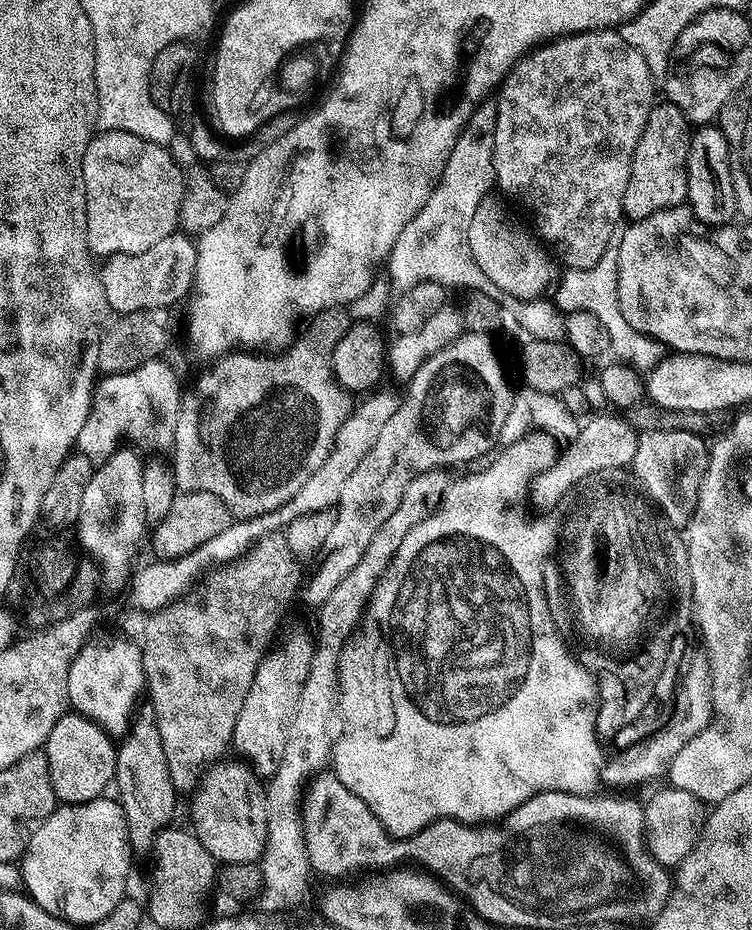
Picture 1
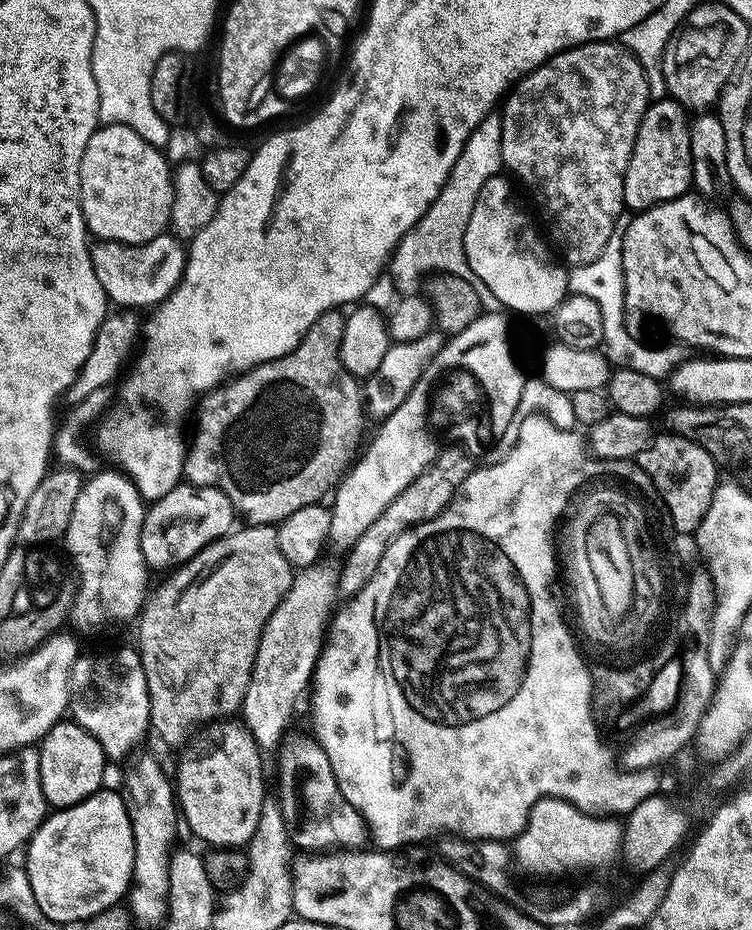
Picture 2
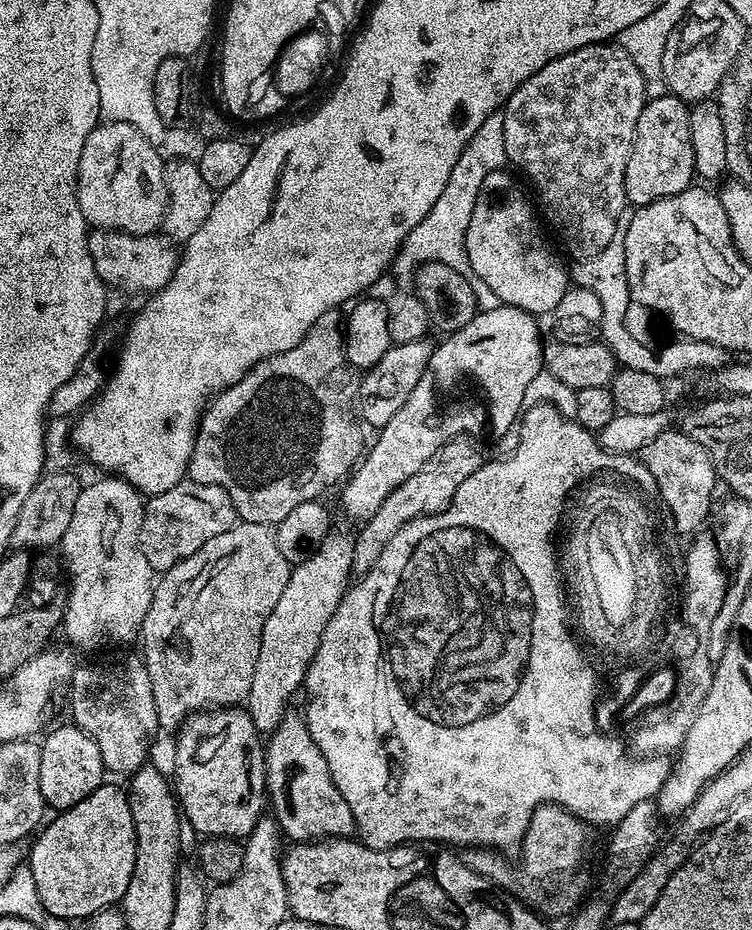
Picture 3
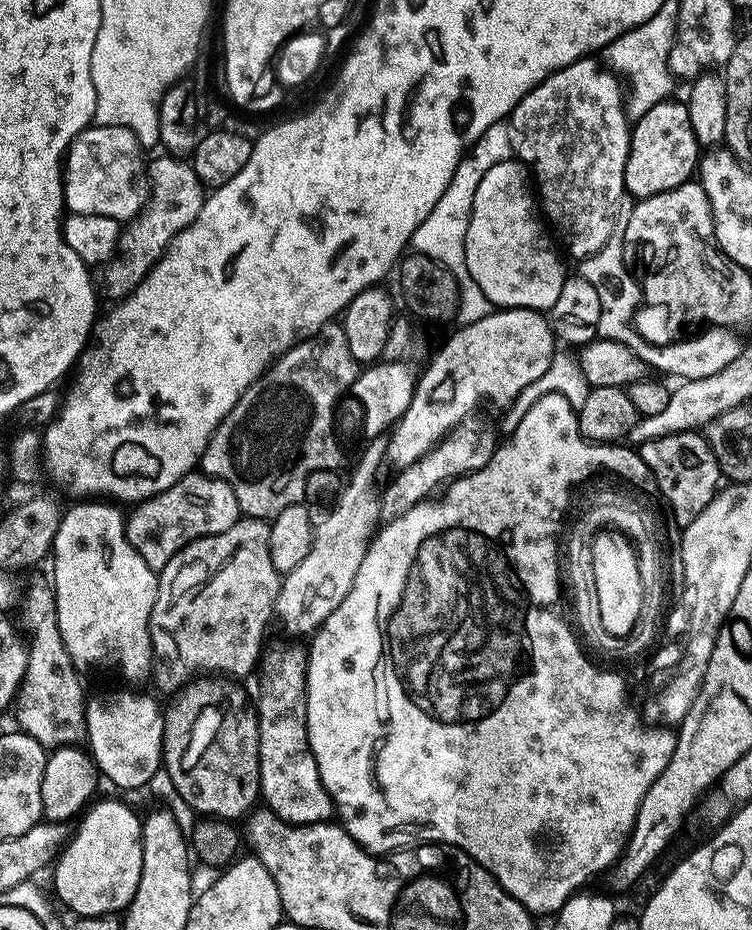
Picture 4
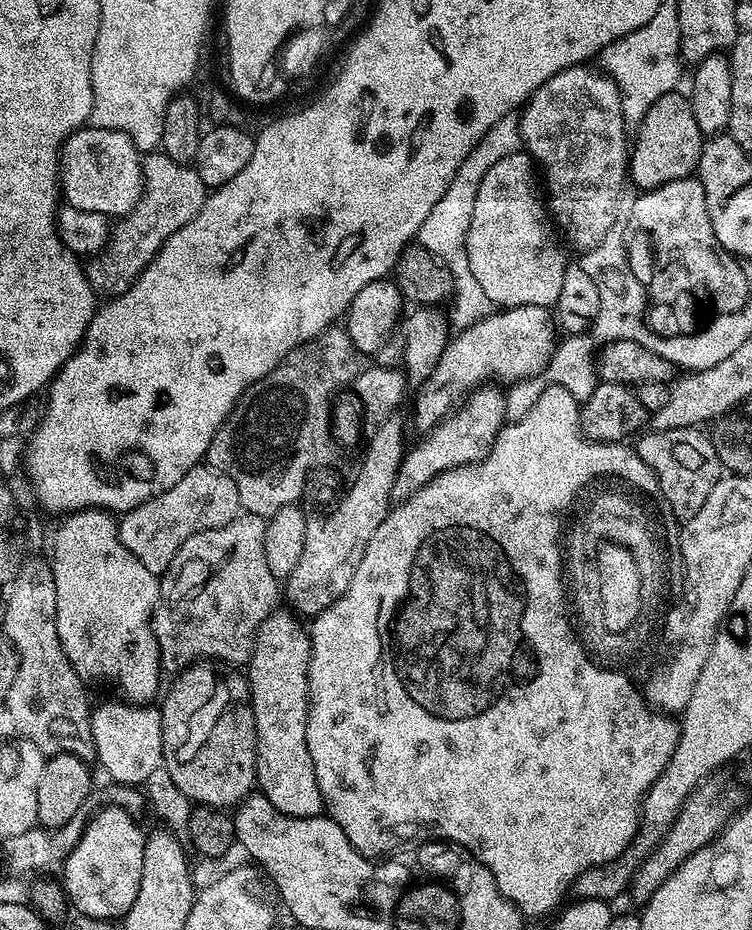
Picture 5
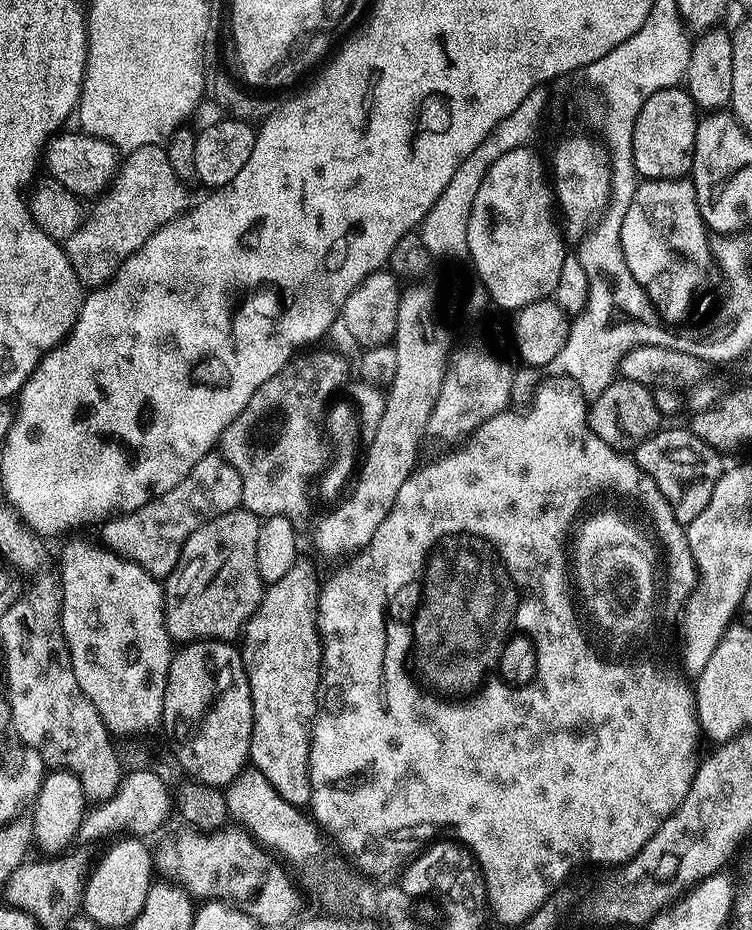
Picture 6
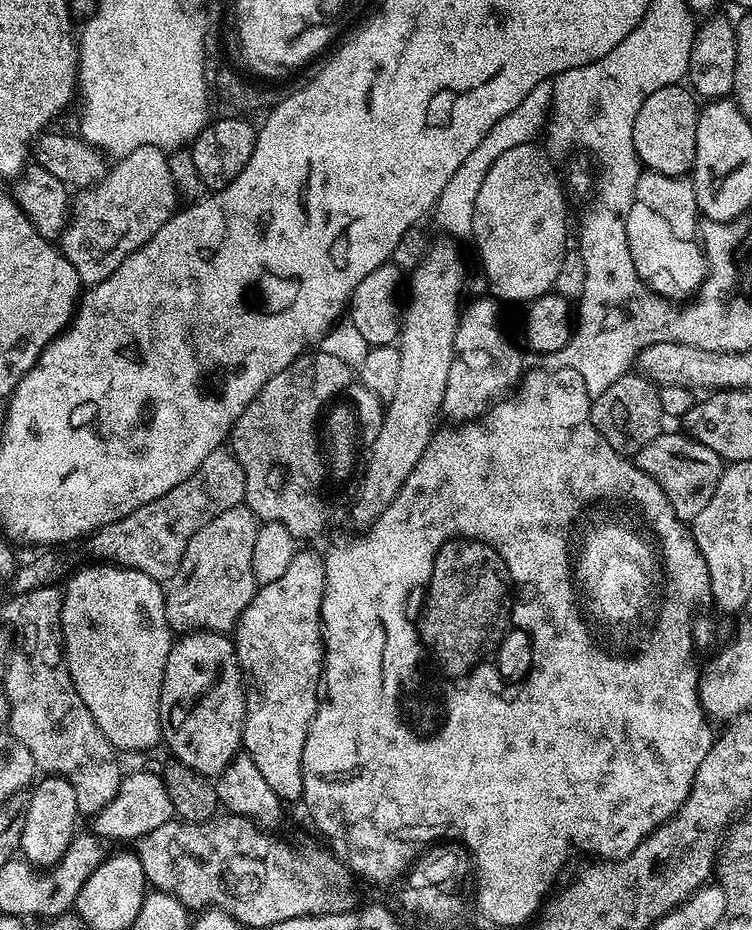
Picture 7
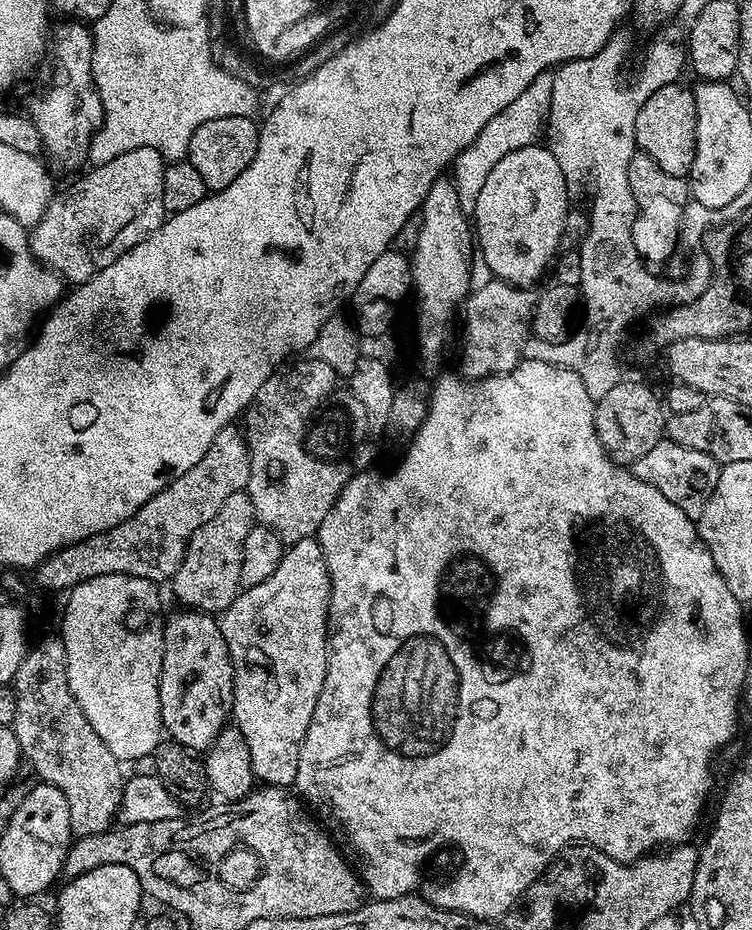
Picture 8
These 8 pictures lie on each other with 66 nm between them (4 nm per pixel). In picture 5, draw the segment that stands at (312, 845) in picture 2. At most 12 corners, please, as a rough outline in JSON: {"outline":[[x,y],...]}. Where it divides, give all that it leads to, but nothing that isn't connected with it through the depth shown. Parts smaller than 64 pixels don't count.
{"outline":[[262,622],[246,665],[256,783],[282,814],[325,811],[308,749],[312,638]]}

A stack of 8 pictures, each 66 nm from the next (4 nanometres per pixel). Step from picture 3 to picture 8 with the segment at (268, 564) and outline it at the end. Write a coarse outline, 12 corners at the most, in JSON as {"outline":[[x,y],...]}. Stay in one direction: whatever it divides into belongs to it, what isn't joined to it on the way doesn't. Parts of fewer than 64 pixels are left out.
{"outline":[[233,490],[188,540],[170,581],[188,610],[223,614],[257,523]]}

